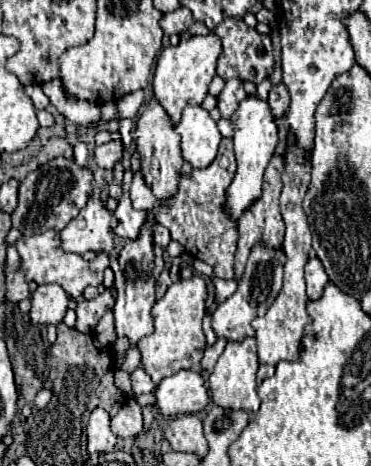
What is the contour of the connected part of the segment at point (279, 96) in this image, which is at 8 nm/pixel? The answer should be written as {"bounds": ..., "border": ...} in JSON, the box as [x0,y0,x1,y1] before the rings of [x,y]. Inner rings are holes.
{"bounds":[268,83,290,117],"border":[[[278,83],[278,85],[272,85],[270,89],[270,95],[268,95],[268,103],[274,111],[274,117],[282,117],[290,105],[290,93],[286,89],[284,83]]]}

